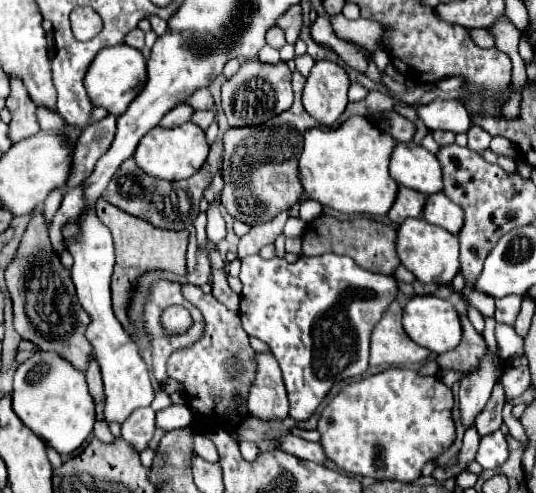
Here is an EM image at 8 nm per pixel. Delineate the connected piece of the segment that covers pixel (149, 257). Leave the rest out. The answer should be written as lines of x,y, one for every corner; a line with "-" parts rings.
106,199
96,201
96,215
106,225
114,237
114,253
116,253
116,265
112,273
112,305
114,315
118,321
126,327
126,331
134,331
126,317
126,307
130,299
130,291
136,283
136,277
150,271
150,269
164,269
172,271
176,275
186,275
186,245
188,245
188,231
166,231
158,229
118,207
108,203

